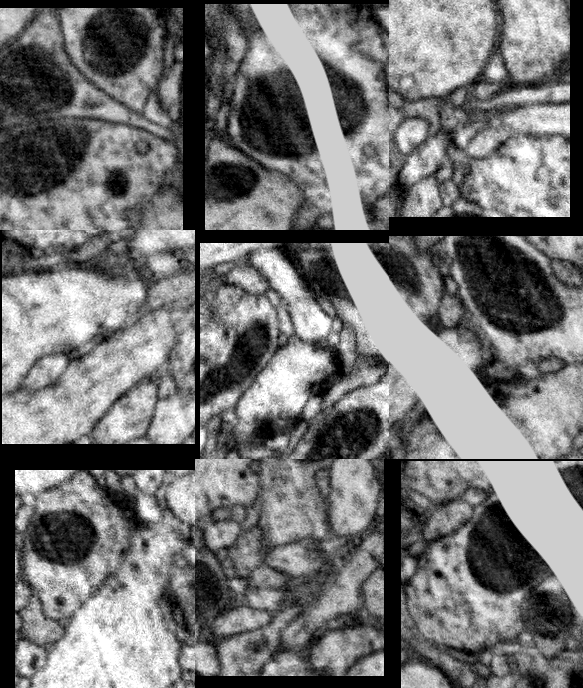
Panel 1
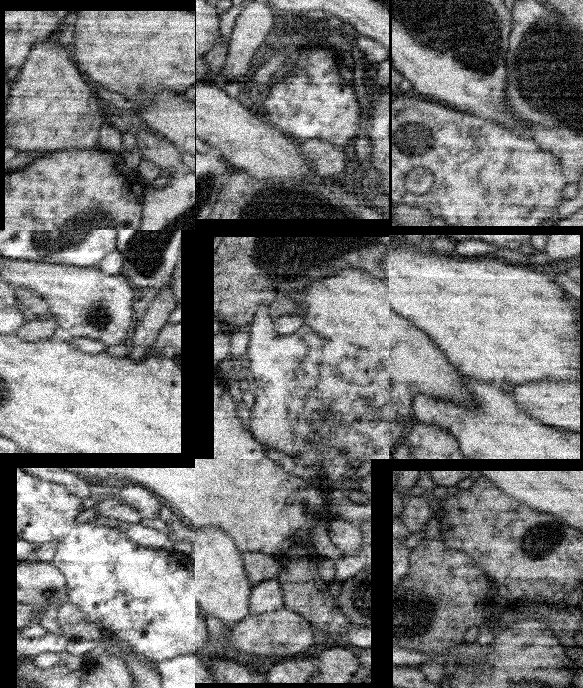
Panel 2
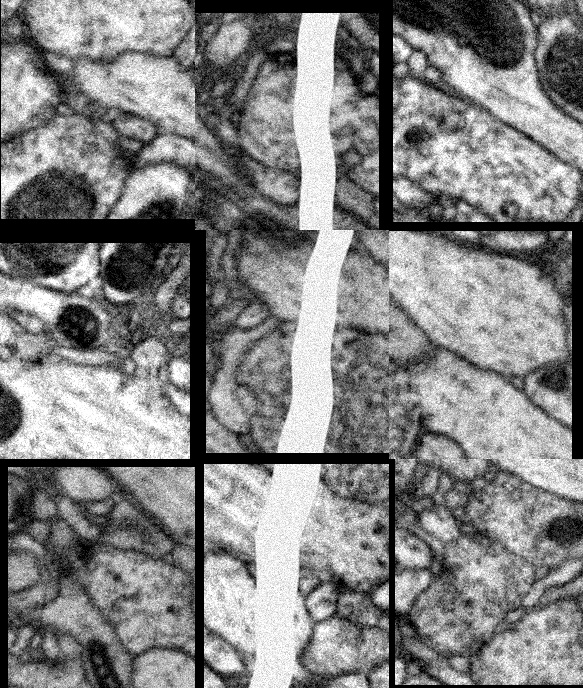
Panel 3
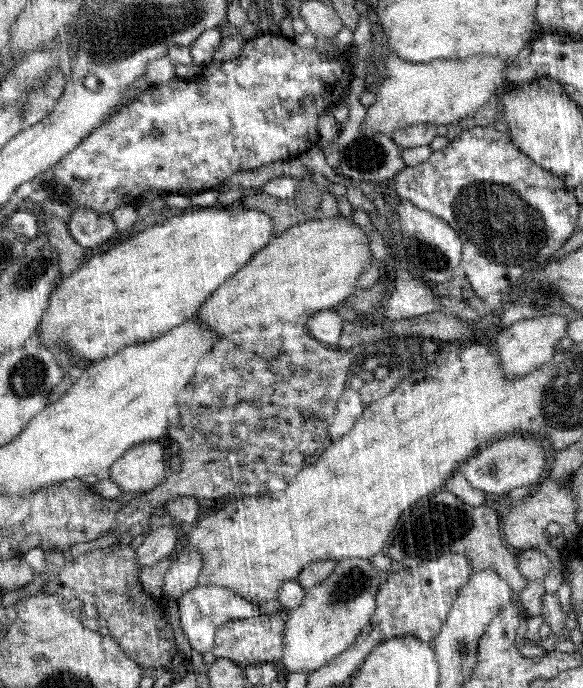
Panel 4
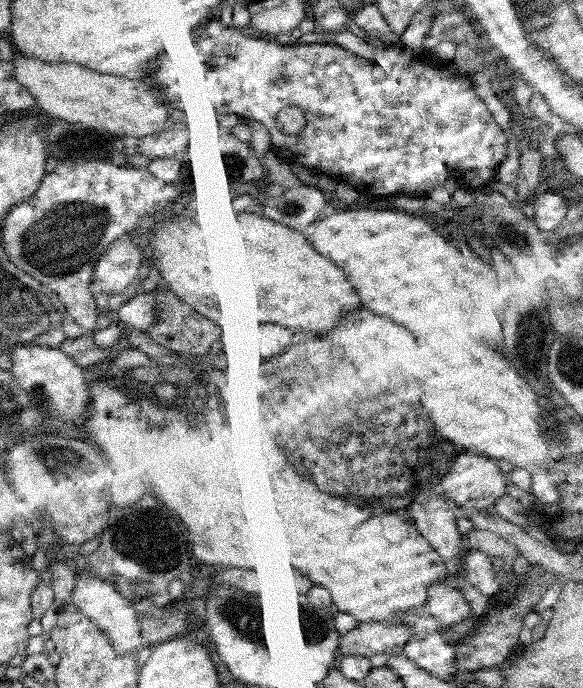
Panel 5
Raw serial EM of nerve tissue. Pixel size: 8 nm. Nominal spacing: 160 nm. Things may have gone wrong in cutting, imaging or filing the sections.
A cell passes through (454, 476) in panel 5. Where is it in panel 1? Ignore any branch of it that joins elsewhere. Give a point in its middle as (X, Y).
(128, 419)

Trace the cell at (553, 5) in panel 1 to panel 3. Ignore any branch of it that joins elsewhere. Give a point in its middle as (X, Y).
(12, 93)

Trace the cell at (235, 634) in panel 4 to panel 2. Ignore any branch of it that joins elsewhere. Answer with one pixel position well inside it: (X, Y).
(282, 633)

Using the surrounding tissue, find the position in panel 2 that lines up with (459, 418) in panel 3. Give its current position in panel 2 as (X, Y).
(453, 421)

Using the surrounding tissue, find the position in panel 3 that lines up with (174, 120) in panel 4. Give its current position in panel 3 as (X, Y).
(431, 113)

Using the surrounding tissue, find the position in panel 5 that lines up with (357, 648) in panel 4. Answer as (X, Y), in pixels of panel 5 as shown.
(221, 658)

